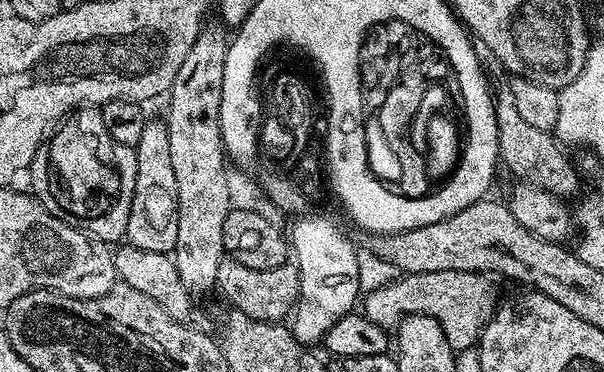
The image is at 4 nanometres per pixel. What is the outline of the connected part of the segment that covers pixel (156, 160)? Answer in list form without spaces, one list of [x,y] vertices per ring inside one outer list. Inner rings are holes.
[[[147,120],[144,135],[134,149],[136,155],[136,187],[132,207],[128,211],[125,240],[140,247],[140,251],[160,251],[173,254],[178,222],[176,175],[172,172],[172,151],[168,151],[168,127],[165,120]]]

